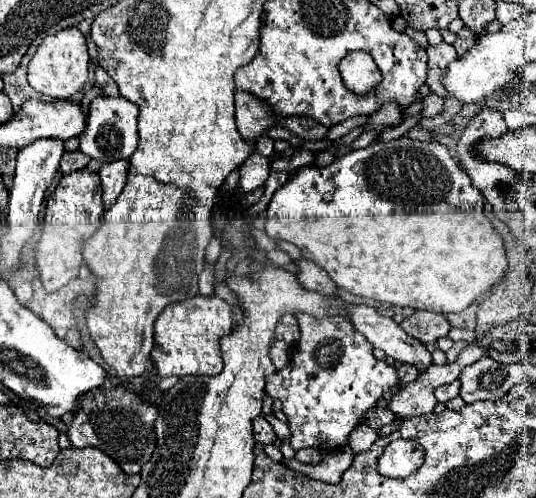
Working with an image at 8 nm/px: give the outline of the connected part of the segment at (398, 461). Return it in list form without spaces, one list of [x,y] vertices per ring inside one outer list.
[[[398,440],[384,450],[378,460],[378,470],[390,478],[406,478],[420,468],[420,462],[424,462],[420,446],[416,446],[416,442]]]

